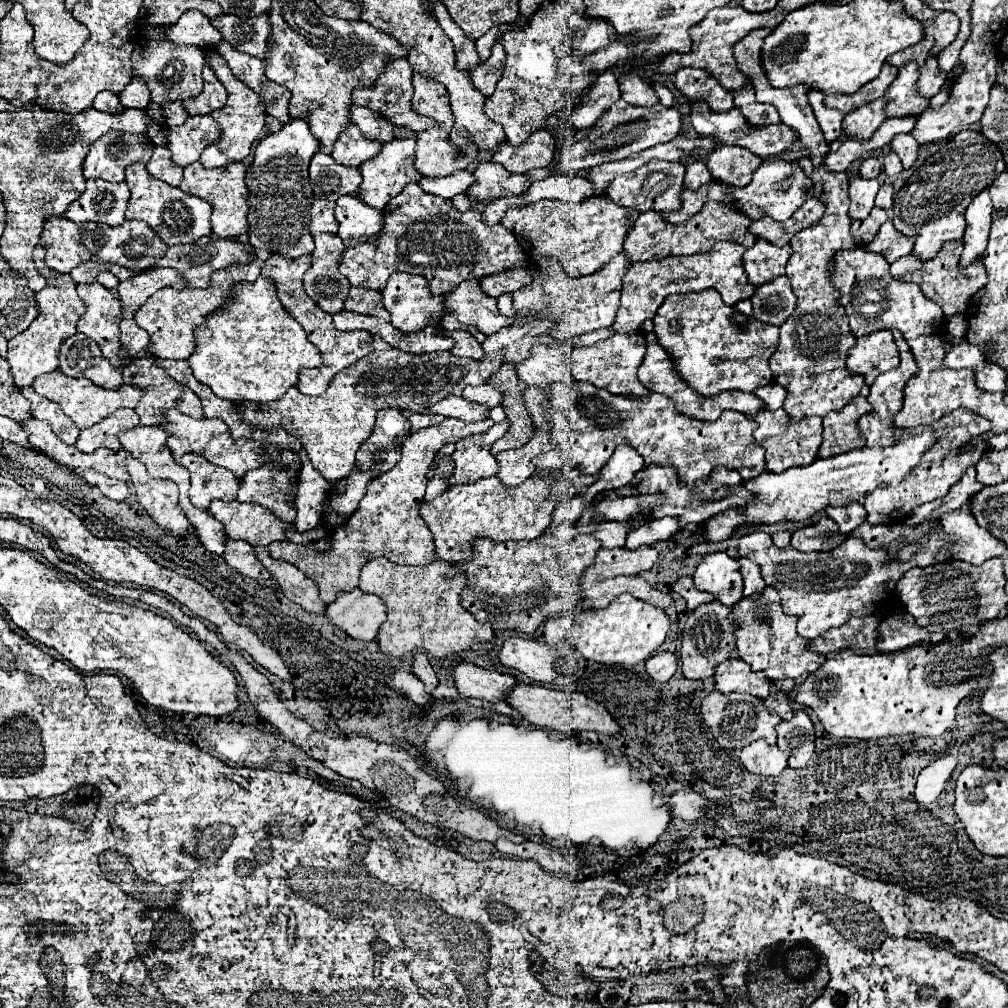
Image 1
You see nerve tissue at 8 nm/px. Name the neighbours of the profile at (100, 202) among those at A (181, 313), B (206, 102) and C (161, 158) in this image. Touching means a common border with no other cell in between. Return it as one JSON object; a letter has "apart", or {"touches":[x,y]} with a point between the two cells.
{"A":"apart","B":"apart","C":"apart"}

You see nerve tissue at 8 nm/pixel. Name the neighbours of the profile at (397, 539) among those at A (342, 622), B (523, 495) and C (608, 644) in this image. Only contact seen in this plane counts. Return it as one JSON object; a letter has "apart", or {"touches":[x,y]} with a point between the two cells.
{"A":{"touches":[339,593]},"B":{"touches":[428,529]},"C":"apart"}

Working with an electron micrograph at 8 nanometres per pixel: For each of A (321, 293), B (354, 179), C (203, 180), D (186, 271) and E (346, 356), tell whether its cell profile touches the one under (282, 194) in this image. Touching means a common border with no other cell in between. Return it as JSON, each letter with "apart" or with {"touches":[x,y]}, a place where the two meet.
{"A":{"touches":[313,245]},"B":{"touches":[308,172]},"C":{"touches":[246,201]},"D":{"touches":[252,246]},"E":{"touches":[288,257]}}

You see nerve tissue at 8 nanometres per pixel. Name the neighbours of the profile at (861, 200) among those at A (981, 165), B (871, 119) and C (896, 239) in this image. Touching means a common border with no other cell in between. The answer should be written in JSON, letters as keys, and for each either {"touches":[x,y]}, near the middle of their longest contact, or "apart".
{"A":{"touches":[875,195]},"B":"apart","C":"apart"}

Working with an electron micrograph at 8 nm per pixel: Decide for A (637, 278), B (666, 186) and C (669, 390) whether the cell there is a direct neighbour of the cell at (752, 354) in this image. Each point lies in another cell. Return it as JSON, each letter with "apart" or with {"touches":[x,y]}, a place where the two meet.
{"A":{"touches":[694,292]},"B":"apart","C":{"touches":[686,380]}}

